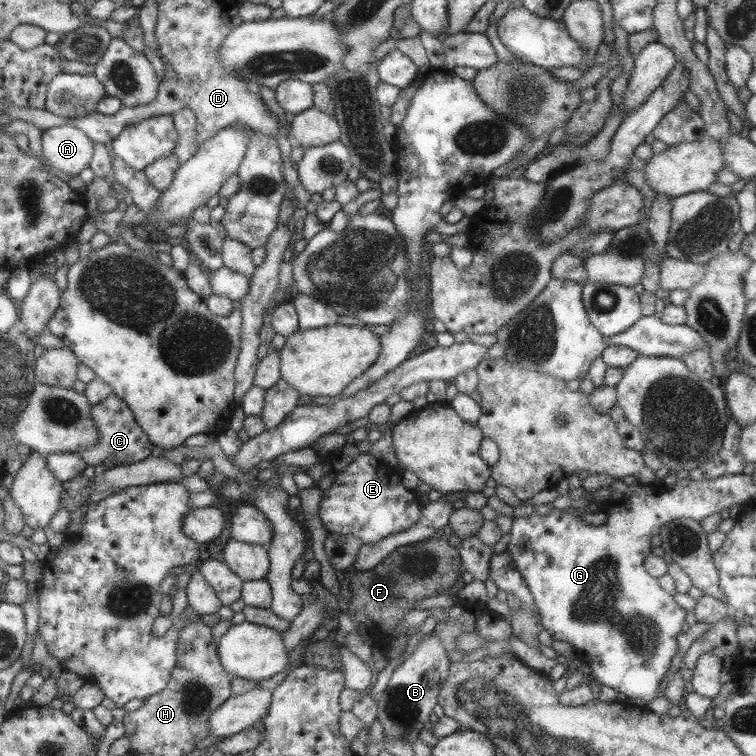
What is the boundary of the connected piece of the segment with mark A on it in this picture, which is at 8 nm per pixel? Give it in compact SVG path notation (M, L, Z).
M63 124L41 132L42 155L53 168L71 175L79 175L91 161L94 143L84 136L82 130L75 129L70 124Z

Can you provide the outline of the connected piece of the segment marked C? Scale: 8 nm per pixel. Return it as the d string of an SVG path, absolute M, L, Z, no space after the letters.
M109 395L101 403L92 405L91 420L95 422L95 430L99 434L99 439L90 447L75 449L75 453L81 457L83 462L89 466L103 466L104 469L117 466L119 464L133 463L143 460L155 451L155 446L147 438L147 434L135 422L135 418L130 408L115 395Z

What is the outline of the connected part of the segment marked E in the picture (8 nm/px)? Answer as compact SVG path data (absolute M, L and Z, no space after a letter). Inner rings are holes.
M359 453L335 473L332 485L317 496L317 516L328 533L351 534L363 543L379 541L388 534L397 534L421 514L422 506L415 491L400 488L401 475L371 454Z

